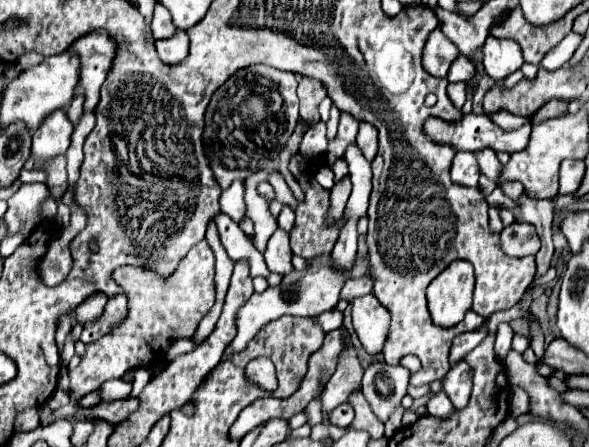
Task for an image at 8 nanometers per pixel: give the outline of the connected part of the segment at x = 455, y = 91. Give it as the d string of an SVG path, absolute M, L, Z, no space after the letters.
M448 83L448 97L456 109L462 109L466 101L466 83Z

